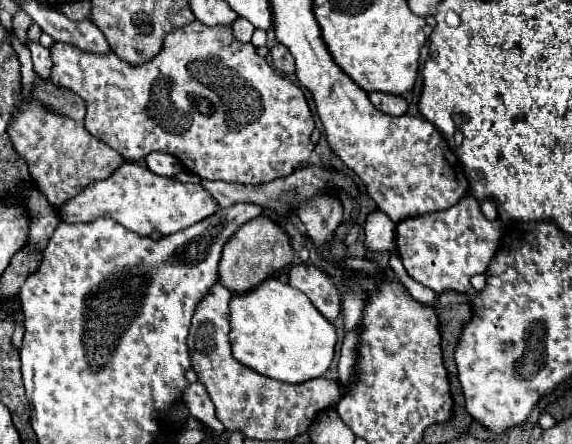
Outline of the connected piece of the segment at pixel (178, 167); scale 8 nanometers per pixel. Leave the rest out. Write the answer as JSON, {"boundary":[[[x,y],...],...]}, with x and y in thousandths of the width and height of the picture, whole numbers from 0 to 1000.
{"boundary":[[[264,342],[253,356],[257,374],[264,387],[281,392],[281,396],[309,396],[313,387],[320,387],[320,369],[313,360],[306,360],[306,351],[299,347],[285,347],[285,342]]]}

